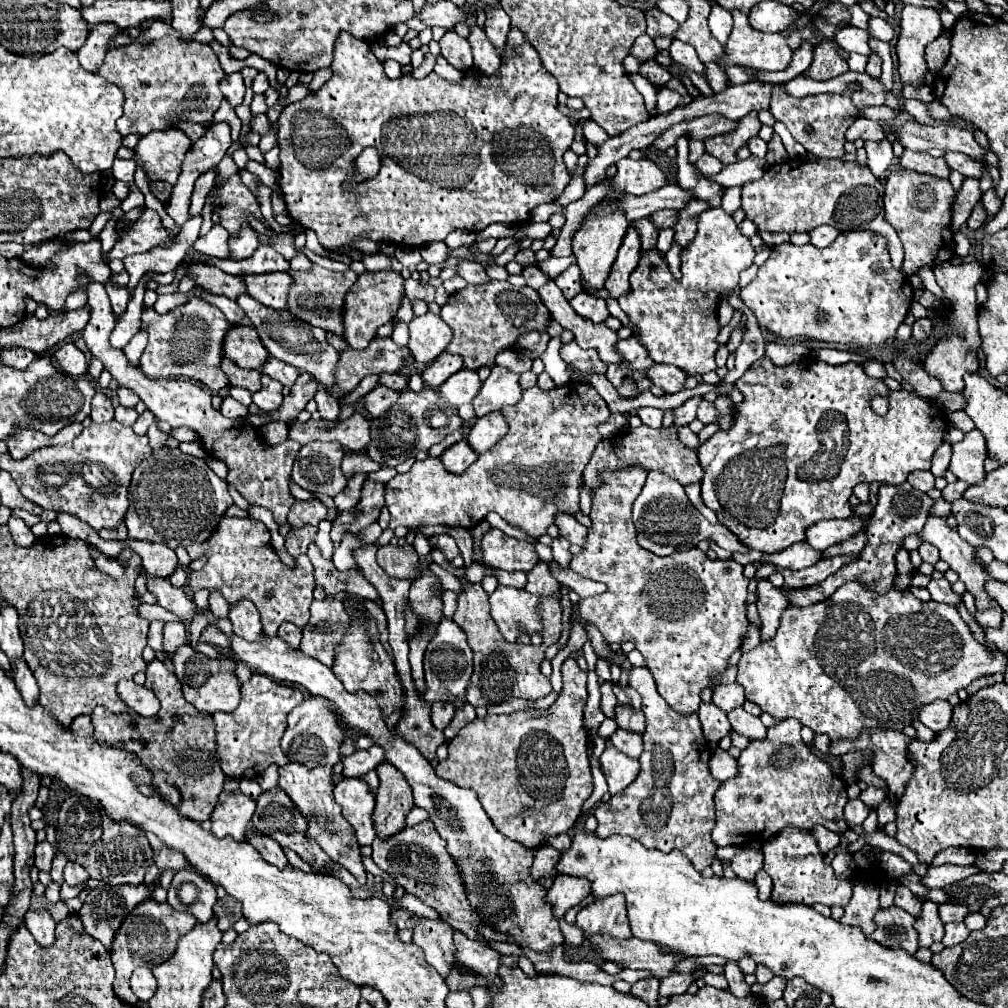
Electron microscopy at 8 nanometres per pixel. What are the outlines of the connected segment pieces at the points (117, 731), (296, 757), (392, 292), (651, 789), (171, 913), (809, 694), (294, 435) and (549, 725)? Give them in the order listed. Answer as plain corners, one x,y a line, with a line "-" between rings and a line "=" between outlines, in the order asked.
151,660
147,664
145,670
145,688
153,690
161,702
161,710
153,716
153,718
143,718
143,716
117,716
104,706
97,706
91,714
93,718
93,738
95,740
103,740
107,744
115,744
117,748
123,750
131,750
139,756
139,760
153,772
153,786
161,792
161,796
175,804
179,808
179,812
191,820
203,822
211,816
213,806
217,802
217,796
223,792
223,782
225,782
225,774
219,766
219,756
215,752
215,726
211,716
207,716
207,712
199,712
193,704
187,704
187,700
183,700
183,692
181,692
181,684
175,678
175,674
171,674
165,664
161,660
=
309,696
293,708
291,716
287,718
287,730
281,738
281,750
289,758
289,762
299,762
307,766
323,766
323,764
337,764
341,762
341,746
347,738
347,732
339,728
339,716
327,708
327,700
319,700
319,696
=
395,270
381,272
363,272
355,282
355,294
347,294
343,298
343,340
347,348
363,350
375,336
377,328
393,320
403,296
403,278
=
631,666
629,686
641,694
643,714
647,718
647,730
643,734
645,750
639,756
641,770
623,792
597,804
593,812
599,822
597,834
627,834
643,842
647,848
663,852
677,848
701,872
711,866
717,852
717,846
711,840
711,830
715,824
713,796
721,782
715,780
709,770
711,750
703,738
697,712
679,716
679,712
669,708
659,696
655,680
647,668
=
153,898
141,902
131,912
131,916
127,916
123,920
123,924
121,924
121,928
115,936
115,948
113,948
113,954
111,954
111,960
113,960
113,966
115,966
115,982
113,982
115,994
129,1004
137,1004
139,998
133,994
133,990
129,986
131,972
139,966
153,968
157,964
167,962
175,954
179,938
185,936
191,928
195,928
195,924
197,924
195,916
191,916
189,912
179,912
179,910
171,908
167,902
159,904
=
847,582
843,584
843,588
839,588
829,600
823,600
819,604
813,606
789,606
783,616
781,616
781,624
777,628
777,634
771,642
759,644
757,648
745,652
737,664
737,682
745,688
745,696
747,700
755,702
761,706
763,712
771,714
775,720
783,720
783,718
797,718
803,726
809,726
811,730
815,730
817,734
827,734
831,740
855,740
861,732
865,730
873,730
873,728
891,728
891,730
901,730
903,726
913,724
919,718
919,708
923,708
925,704
943,698
947,700
951,694
955,694
961,688
967,688
973,680
987,676
987,674
995,674
995,672
1005,672
1007,668
1007,656
999,650
989,650
983,644
977,644
973,640
973,634
969,630
969,626
963,622
963,618
959,616
955,606
949,604
939,604
939,602
921,602
917,596
913,596
909,590
897,590
895,586
891,586
889,592
879,594
875,592
875,588
863,588
863,584
855,584
855,582
=
355,412
349,420
343,422
327,422
327,420
309,420
305,424
293,422
289,426
289,438
297,440
299,444
309,444
311,440
337,440
349,452
365,452
369,444
371,420
=
573,658
563,662
563,690
547,710
519,710
511,714
473,720
449,742
449,756
437,764
437,776
455,782
461,788
477,792
485,812
495,828
525,848
537,848
547,836
567,832
581,814
583,802
591,796
593,778
587,760
587,732
583,726
583,708
587,702
587,672

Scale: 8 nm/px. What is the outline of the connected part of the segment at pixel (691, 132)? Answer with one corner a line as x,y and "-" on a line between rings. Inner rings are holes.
703,116
699,120
689,120
689,122
679,122
675,126
671,126
667,132
663,132
663,136
659,136
655,140
655,148
657,150
667,150
669,146
675,146
677,138
685,136
689,140
705,140
717,134
725,134
735,130
735,122
727,120
725,116

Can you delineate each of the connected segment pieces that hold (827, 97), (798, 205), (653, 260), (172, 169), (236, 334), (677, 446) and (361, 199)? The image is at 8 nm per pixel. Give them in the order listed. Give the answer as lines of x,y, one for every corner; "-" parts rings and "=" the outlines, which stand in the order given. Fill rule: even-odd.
781,86
773,90
771,114
781,120
787,130
793,134
793,138
805,146
807,152
819,156
819,158
839,158
845,154
845,130
859,118
859,112
851,104
847,96
841,94
817,94
817,96
805,96
805,98
793,98
783,92
=
787,160
769,166
761,180
743,184
743,210
759,230
767,232
811,232
821,224
835,226
837,230
873,230
887,238
891,262
897,270
903,268
903,246
897,232
887,224
883,216
883,184
873,176
873,172
855,162
841,160
=
709,208
699,216
697,222
697,234
691,244
681,252
681,280
675,280
675,276
669,270
667,258
657,250
651,248
641,254
641,260
631,272
631,292
627,296
619,296
621,310
629,316
631,324
635,326
633,336
647,348
649,356
657,364
673,364
681,370
685,370
689,376
705,374
709,370
715,370
715,352
721,346
717,342
717,334
721,330
717,306
719,298
727,292
731,292
739,284
739,274
753,264
755,248
751,246
749,238
741,234
737,224
729,214
723,212
723,208
=
179,128
149,132
135,148
135,162
145,168
149,180
173,184
173,174
179,174
179,158
185,158
191,146
191,140
=
233,326
223,342
225,358
231,358
239,368
263,370
263,364
269,358
267,348
259,340
255,328
251,326
=
645,424
637,426
635,430
629,430
625,432
625,436
619,440
619,436
613,436
613,438
605,438
597,444
597,450
595,454
591,456
587,468
585,468
585,488
589,490
589,494
593,496
595,494
595,488
599,488
599,484
603,484
603,478
601,474
605,470
619,470
619,468
629,468
629,466
641,466
643,470
659,470
667,476
671,476
673,480
677,480
679,484
687,486
687,484
693,484
693,482
701,482
703,478
703,470
697,462
697,452
683,446
679,436
677,436
677,430
679,426
673,424
669,428
659,428
659,430
653,430
=
511,28
509,32
509,50
499,72
483,76
477,70
467,70
461,84
451,84
435,72
423,80
415,80
411,76
389,80
383,72
383,64
369,50
369,44
347,32
337,38
331,68
333,76
329,82
325,82
317,92
307,94
307,98
287,104
277,120
281,150
279,188
283,192
287,212
303,228
315,230
321,246
327,250
341,250
351,260
361,260
363,252
351,248
355,238
369,238
375,242
391,240
397,246
421,248
429,242
445,240
447,234
457,228
479,232
495,222
519,226
529,220
533,208
553,202
571,180
563,164
563,154
573,142
573,120
557,110
557,80
543,68
539,54
517,28
-
435,112
443,112
443,116
459,116
459,120
475,132
475,154
479,156
475,172
471,164
467,164
467,168
455,168
455,172
447,176
447,182
427,184
427,180
419,180
415,172
407,172
399,160
381,156
381,170
377,176
355,184
351,190
343,190
343,182
355,176
357,156
365,148
383,148
383,128
387,128
391,120
403,120
403,116
435,116
-
295,128
305,128
301,144
295,144

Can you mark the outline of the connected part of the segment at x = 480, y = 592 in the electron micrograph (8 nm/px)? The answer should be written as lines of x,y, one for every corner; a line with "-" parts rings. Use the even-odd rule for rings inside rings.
461,582
463,590
457,594
457,610
453,614
453,622
467,634
469,648
475,656
475,668
473,676
467,688
467,702
473,706
491,706
501,704
513,696
527,698
527,700
539,700
551,692
549,678
545,678
539,670
541,660
545,658
547,646
555,644
561,634
561,602
555,600
555,596
539,596
539,616
543,624
543,644
519,644
519,642
507,642
503,640
495,620
491,620
489,614
489,594
481,588
481,584
473,582

